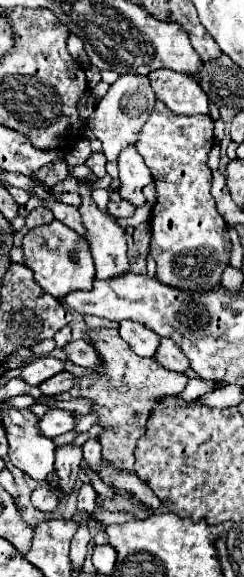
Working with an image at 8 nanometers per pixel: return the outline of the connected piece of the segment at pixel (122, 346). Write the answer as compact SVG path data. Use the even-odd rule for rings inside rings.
M88 328L88 340L100 356L100 366L90 368L98 376L82 376L78 398L90 400L94 412L98 416L98 424L104 428L100 434L102 444L102 462L104 466L116 466L118 470L134 472L134 448L136 440L146 431L146 423L154 402L160 396L180 394L188 384L186 374L178 374L162 368L154 358L140 358L132 352L132 348L120 338L118 330L102 330Z

